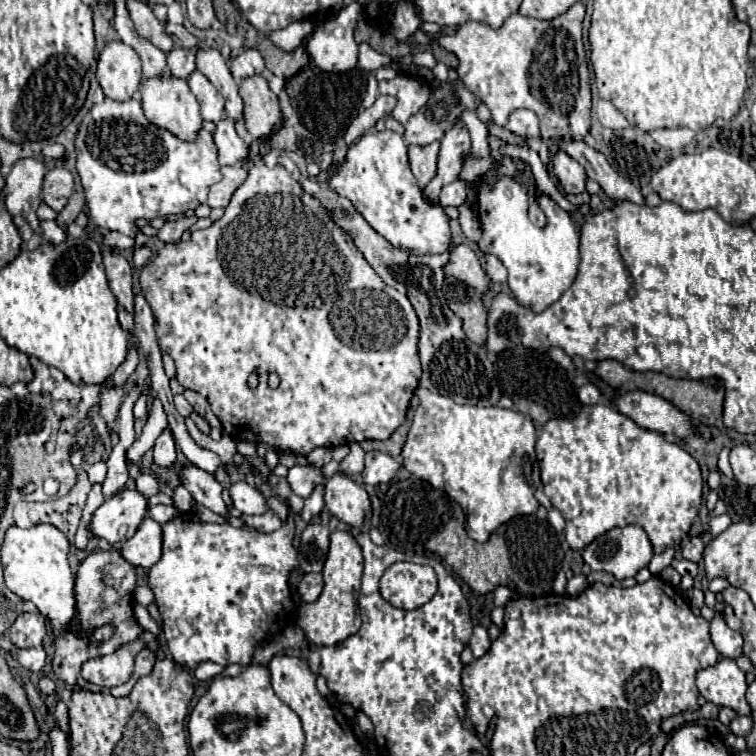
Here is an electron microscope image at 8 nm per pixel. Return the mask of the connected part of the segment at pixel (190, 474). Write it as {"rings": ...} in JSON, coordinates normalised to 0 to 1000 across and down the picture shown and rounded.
{"rings":[[[245,616],[239,622],[239,635],[261,667],[266,667],[266,669],[276,672],[279,677],[300,685],[300,669],[292,659],[295,646],[290,643],[290,638],[284,635],[282,627],[271,624],[261,616]]]}

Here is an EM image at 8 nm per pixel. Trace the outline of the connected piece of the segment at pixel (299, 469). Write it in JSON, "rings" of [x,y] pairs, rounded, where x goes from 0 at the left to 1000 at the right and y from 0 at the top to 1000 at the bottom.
{"rings":[[[406,614],[406,616],[388,616],[382,619],[382,630],[380,630],[385,648],[398,656],[398,659],[409,659],[417,648],[417,643],[427,640],[430,632],[425,627],[425,619]]]}

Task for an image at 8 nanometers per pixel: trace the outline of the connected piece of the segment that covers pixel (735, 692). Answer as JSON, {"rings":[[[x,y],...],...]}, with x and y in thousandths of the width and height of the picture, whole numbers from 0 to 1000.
{"rings":[[[956,870],[938,886],[922,889],[922,910],[935,929],[951,937],[970,937],[978,947],[993,944],[993,937],[985,926],[985,892],[970,873]]]}

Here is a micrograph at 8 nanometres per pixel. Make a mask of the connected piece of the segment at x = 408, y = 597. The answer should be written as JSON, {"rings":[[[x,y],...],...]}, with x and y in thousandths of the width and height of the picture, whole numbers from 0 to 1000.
{"rings":[[[522,743],[504,765],[504,788],[524,804],[548,807],[578,783],[578,759],[570,749]]]}

